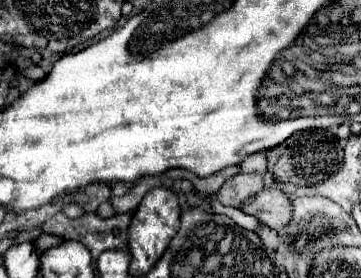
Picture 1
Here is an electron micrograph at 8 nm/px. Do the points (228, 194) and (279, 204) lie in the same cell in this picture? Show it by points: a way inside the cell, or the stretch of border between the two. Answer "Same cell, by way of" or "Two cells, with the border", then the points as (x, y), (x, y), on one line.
Two cells, with the border (239, 208), (249, 197), (252, 197), (254, 194), (259, 193), (259, 191), (262, 191), (268, 185)

